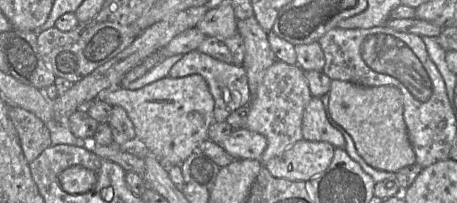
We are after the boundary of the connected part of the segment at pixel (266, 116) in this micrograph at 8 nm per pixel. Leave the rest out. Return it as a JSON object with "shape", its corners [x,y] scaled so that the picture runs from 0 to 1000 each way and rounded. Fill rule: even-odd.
{"shape":[[[606,296],[584,340],[560,468],[545,507],[545,562],[536,616],[536,631],[575,665],[584,690],[584,724],[569,778],[573,818],[663,685],[663,552],[683,478],[665,350],[650,315],[635,320]]]}

